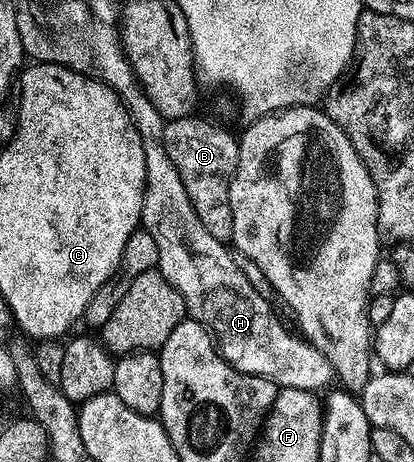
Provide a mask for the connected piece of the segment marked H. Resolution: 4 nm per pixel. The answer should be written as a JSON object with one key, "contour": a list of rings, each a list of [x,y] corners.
{"contour":[[[119,68],[119,76],[115,76],[115,84],[127,92],[127,100],[135,104],[135,115],[139,116],[139,124],[135,127],[139,133],[140,142],[147,140],[147,149],[144,150],[145,174],[147,175],[147,186],[143,190],[143,218],[141,221],[142,231],[153,234],[153,242],[157,242],[157,254],[159,263],[157,271],[166,278],[181,294],[181,298],[187,307],[187,316],[196,320],[202,328],[211,333],[211,339],[214,340],[216,348],[219,349],[219,355],[236,368],[238,372],[248,372],[251,376],[265,376],[268,380],[275,381],[279,388],[300,388],[306,392],[315,392],[319,388],[326,389],[327,383],[332,383],[333,373],[331,364],[307,340],[298,335],[290,336],[285,329],[279,325],[277,317],[271,313],[270,304],[261,296],[257,289],[251,285],[251,280],[234,264],[227,260],[222,264],[215,256],[210,256],[207,252],[194,252],[187,245],[187,236],[183,233],[183,227],[186,226],[186,216],[192,215],[191,205],[187,203],[185,186],[177,174],[173,162],[169,162],[169,154],[165,154],[163,145],[163,125],[165,123],[159,111],[151,105],[149,98],[143,100],[145,93],[139,96],[141,92],[135,92],[131,84],[123,84],[123,68]]]}

